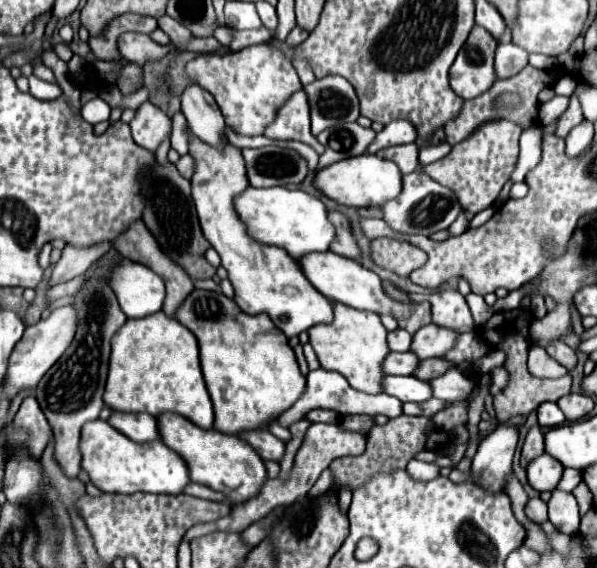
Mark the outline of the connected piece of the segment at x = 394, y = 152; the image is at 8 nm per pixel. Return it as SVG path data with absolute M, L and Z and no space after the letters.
M407 143L407 145L393 145L393 147L385 147L381 151L377 151L379 157L383 159L391 159L393 163L399 165L401 173L407 175L407 173L413 173L417 171L419 167L419 161L417 161L417 145L415 143Z

